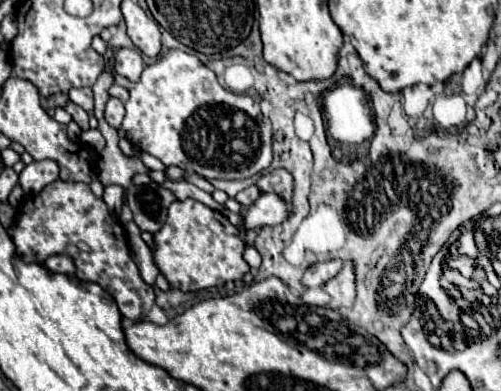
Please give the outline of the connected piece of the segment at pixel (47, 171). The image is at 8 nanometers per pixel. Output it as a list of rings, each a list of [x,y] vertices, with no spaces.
[[[53,160],[31,162],[19,172],[19,186],[25,194],[39,194],[47,184],[59,178],[59,166]]]

